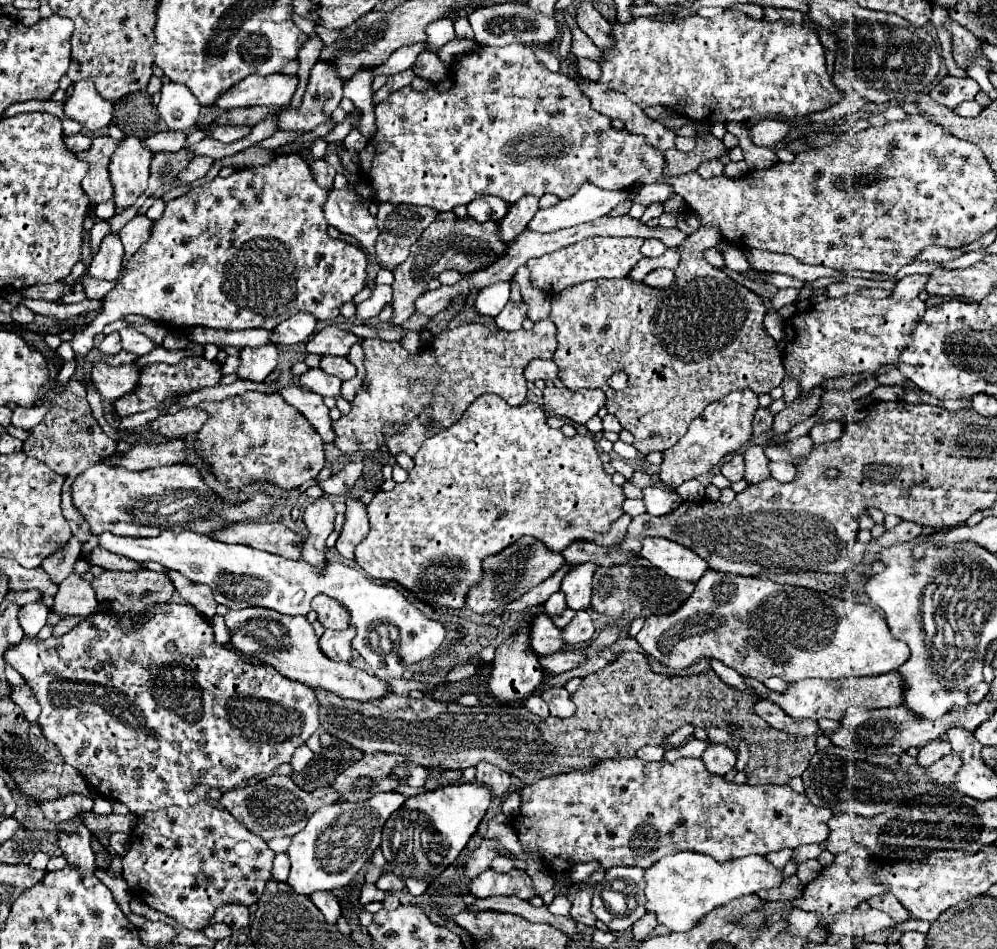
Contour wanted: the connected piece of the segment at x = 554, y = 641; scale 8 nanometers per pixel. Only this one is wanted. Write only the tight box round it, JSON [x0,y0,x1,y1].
[531,614,567,656]

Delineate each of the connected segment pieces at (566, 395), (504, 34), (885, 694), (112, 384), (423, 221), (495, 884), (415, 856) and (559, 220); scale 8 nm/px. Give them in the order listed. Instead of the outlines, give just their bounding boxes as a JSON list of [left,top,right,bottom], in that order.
[[543,388,605,424],[469,2,561,46],[745,672,903,720],[91,362,139,416],[375,202,437,272],[469,870,533,900],[381,784,491,896],[529,184,627,232]]

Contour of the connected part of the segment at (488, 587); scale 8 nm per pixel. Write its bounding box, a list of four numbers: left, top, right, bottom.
[467,536,563,614]

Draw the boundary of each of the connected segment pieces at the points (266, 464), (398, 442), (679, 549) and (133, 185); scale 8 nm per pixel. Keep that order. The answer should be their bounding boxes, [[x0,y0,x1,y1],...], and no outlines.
[[193,392,325,490],[333,318,557,456],[641,538,707,582],[109,138,151,214]]

